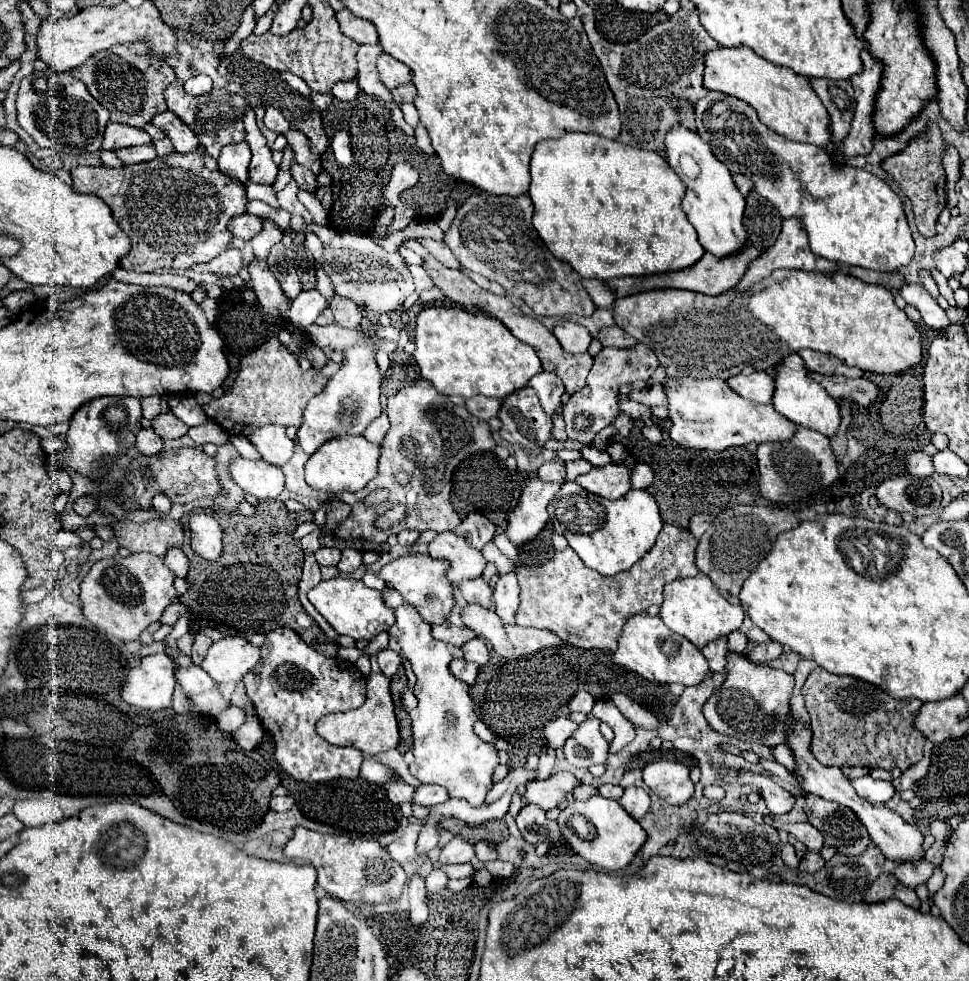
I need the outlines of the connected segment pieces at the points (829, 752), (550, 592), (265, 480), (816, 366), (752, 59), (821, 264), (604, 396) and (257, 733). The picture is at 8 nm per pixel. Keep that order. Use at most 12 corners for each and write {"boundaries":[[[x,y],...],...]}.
{"boundaries":[[[814,668],[802,688],[824,766],[922,758],[920,700]],[[664,524],[616,578],[572,548],[520,564],[516,622],[582,650],[616,646],[666,582],[698,574],[698,540]],[[234,456],[228,474],[258,500],[284,490],[280,468]],[[814,350],[798,352],[810,372],[844,374],[860,378],[860,368],[850,368],[838,358]],[[748,46],[706,52],[704,88],[776,134],[830,144],[810,80]],[[798,218],[782,224],[778,242],[732,290],[746,292],[778,268],[834,272],[836,264],[810,250]],[[644,346],[604,348],[562,406],[570,440],[590,444],[620,416],[620,386],[660,366]],[[248,714],[234,734],[244,750],[254,750],[262,740],[260,720]]]}

